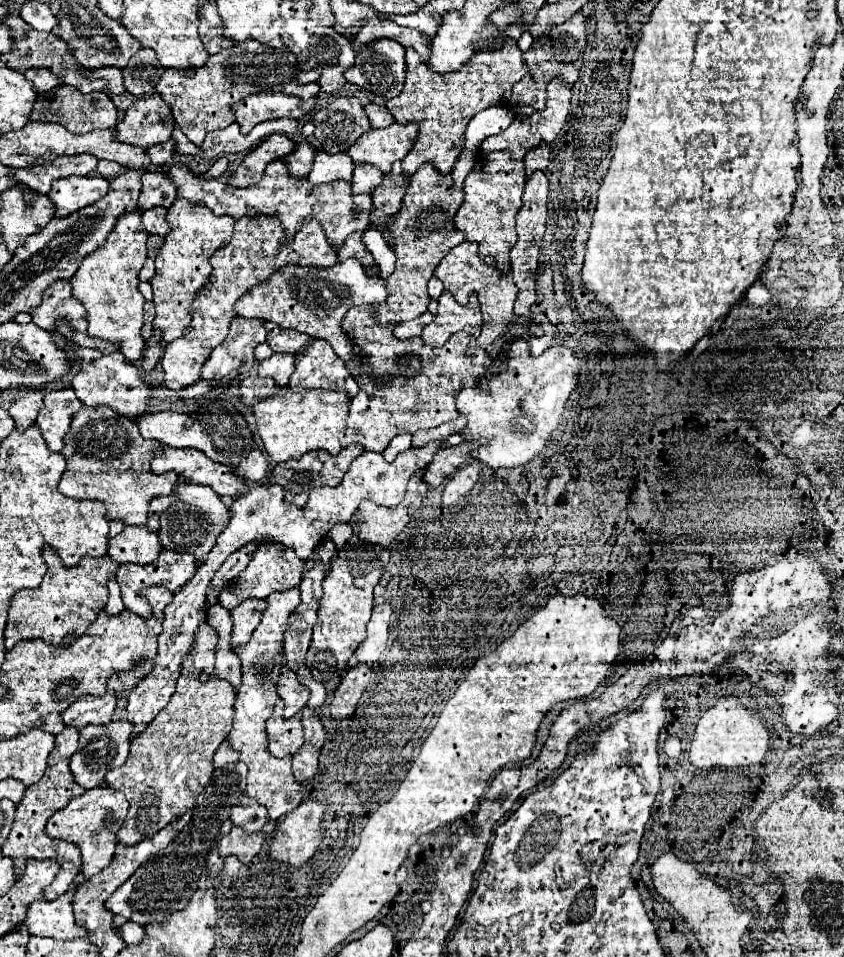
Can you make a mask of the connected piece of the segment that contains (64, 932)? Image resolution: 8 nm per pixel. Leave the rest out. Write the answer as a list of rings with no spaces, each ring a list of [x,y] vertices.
[[[77,883],[69,887],[63,897],[57,897],[55,901],[35,901],[31,903],[25,925],[31,935],[43,935],[53,939],[73,939],[73,937],[85,937],[85,929],[79,927],[73,919],[71,901],[75,895]]]

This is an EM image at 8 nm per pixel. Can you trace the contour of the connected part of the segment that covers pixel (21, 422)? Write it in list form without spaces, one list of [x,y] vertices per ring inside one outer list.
[[[47,389],[25,391],[23,397],[19,397],[19,399],[15,399],[15,401],[11,403],[9,413],[11,413],[11,417],[15,419],[15,425],[17,425],[17,427],[27,429],[27,427],[35,421],[39,409],[43,407],[43,397],[45,397],[45,393],[47,393]]]

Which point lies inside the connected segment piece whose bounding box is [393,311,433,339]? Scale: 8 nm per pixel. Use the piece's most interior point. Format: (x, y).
(412, 328)

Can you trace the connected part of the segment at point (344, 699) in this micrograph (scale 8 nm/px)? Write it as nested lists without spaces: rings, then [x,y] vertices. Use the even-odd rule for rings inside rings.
[[[359,663],[355,667],[349,669],[347,677],[339,683],[339,687],[335,689],[333,693],[333,701],[331,701],[331,715],[335,719],[341,719],[341,717],[349,717],[353,715],[365,687],[369,685],[373,677],[373,669],[365,663]]]

